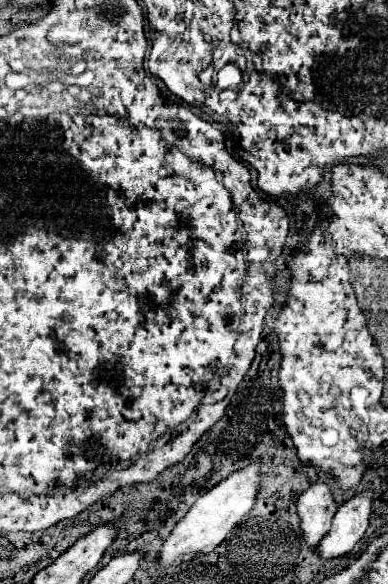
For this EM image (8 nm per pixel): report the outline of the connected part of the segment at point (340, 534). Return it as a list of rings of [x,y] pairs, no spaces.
[[[371,490],[357,494],[347,500],[335,514],[331,530],[323,536],[317,546],[317,552],[323,560],[345,556],[353,550],[353,546],[363,538],[369,518],[371,518]]]

